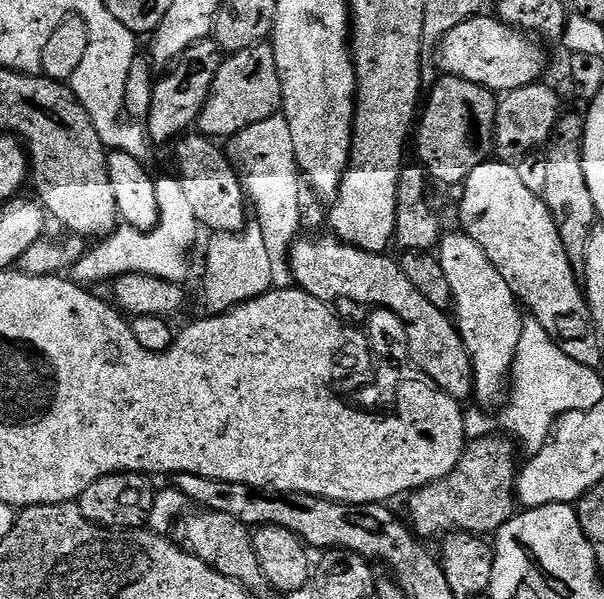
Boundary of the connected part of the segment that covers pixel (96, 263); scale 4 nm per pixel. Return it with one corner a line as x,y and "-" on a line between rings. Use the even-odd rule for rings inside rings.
168,175
156,179
156,192
158,193
158,209
160,220
152,231
134,231
131,229
117,229
111,235
89,246
81,259
70,268
70,278
79,287
95,288
95,283
102,283
106,279
115,281
124,275
149,275
158,277
162,281
183,284
188,275
188,254
196,243
196,238
202,234
198,217
194,217
194,208
188,203
186,193
182,189
179,178

